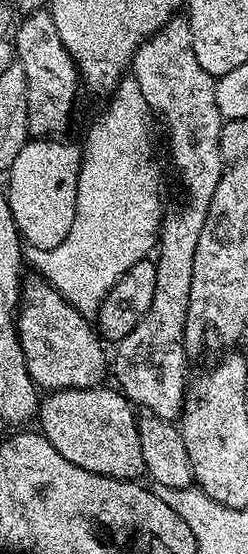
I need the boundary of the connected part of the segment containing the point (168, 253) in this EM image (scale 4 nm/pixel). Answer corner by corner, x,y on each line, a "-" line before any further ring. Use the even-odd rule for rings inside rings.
173,17
166,21
166,25
162,25
162,29
148,36
134,53
130,75
138,81
138,89
142,89
142,97
146,97
148,108
155,114
157,111
164,118
164,127
168,130
168,151
172,154
176,175
184,186
184,204
174,208
169,215
167,212
163,216
158,236
158,250
154,255
154,301
150,301
150,309
144,314
142,321
138,321
138,325
130,329
125,339
115,344
116,355
114,351
110,359
110,375
111,378
116,378
115,386
128,398
129,403
137,408
145,407
148,415
176,421
181,418
184,409
186,380
189,378
190,356
184,348
184,334
186,313
190,305
190,277
194,277
194,249
198,249
198,233
202,233
202,225
206,225
206,213
210,209
214,189
218,189
218,181
224,175
226,165
222,161
222,153
218,153
218,133
222,133
225,119
218,111
215,97
216,79
210,73
206,73
206,69
202,69
202,64
194,54
194,36
190,34
187,18

